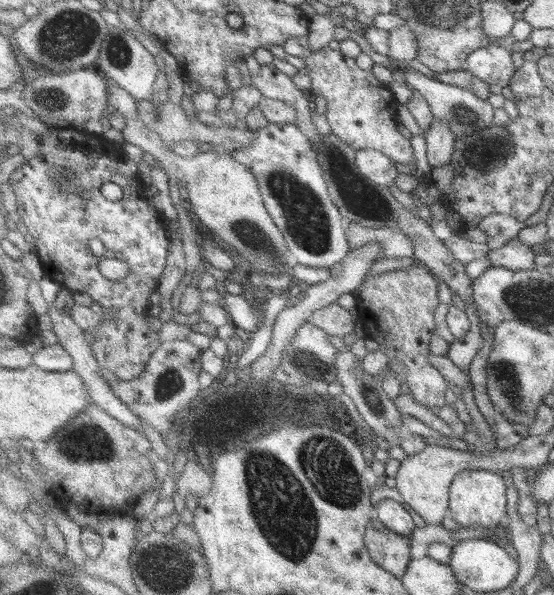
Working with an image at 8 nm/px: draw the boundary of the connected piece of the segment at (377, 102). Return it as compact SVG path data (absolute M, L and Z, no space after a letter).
M326 46L313 54L305 54L305 70L312 83L309 93L321 95L327 103L327 123L337 137L347 142L356 152L374 149L386 155L394 164L411 165L415 162L410 139L398 129L398 107L400 104L388 86L374 75L358 67L355 58L340 50Z

